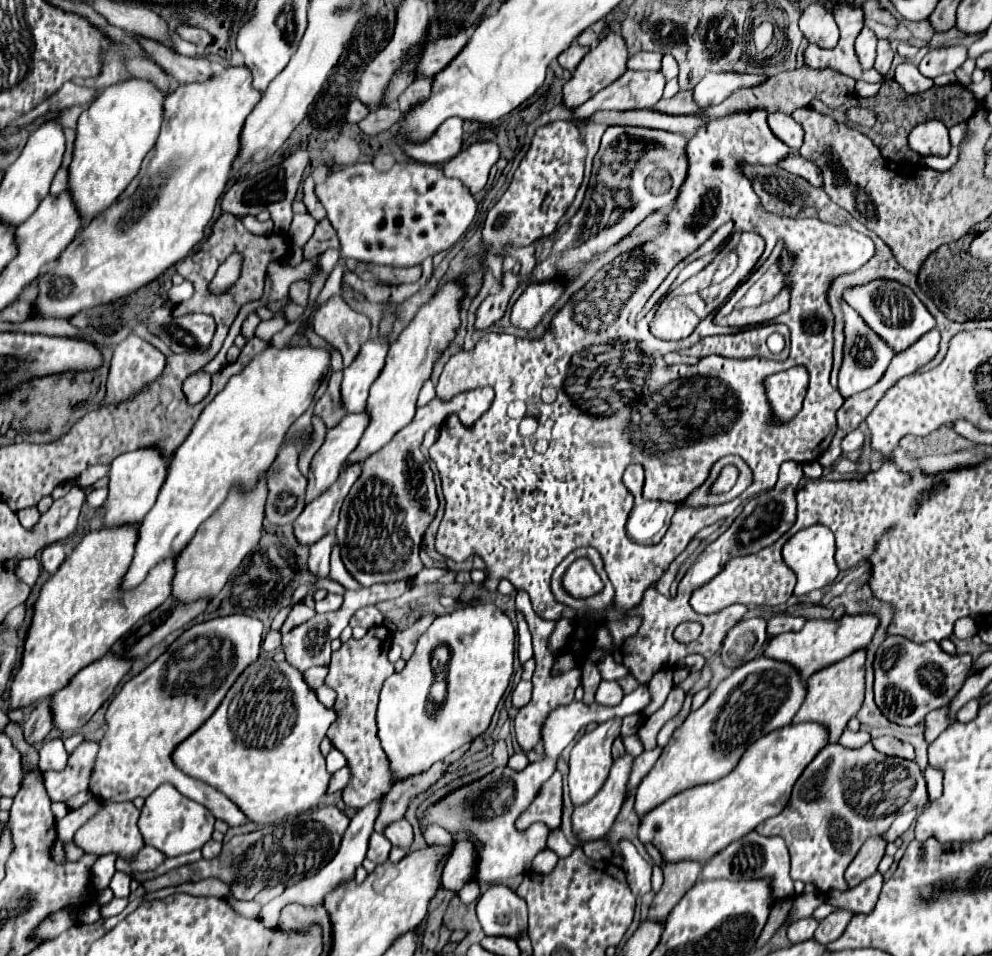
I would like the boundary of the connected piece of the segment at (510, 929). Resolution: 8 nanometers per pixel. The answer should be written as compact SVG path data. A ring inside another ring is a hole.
M492 884L478 900L478 920L486 936L520 938L528 932L526 902L504 884Z

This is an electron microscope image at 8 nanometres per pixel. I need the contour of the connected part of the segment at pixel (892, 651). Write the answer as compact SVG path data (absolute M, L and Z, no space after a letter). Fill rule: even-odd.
M888 636L874 656L874 698L880 712L900 726L916 726L932 710L944 708L972 676L970 654L946 654L938 642L910 642L902 636Z

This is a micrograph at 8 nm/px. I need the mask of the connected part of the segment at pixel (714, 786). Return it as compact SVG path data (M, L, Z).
M816 722L790 724L778 732L770 732L770 736L762 736L758 744L750 744L734 772L718 782L680 792L654 808L654 812L648 812L640 820L640 840L658 848L664 862L696 860L706 864L728 844L752 832L762 820L782 812L790 800L794 782L826 744L828 732Z

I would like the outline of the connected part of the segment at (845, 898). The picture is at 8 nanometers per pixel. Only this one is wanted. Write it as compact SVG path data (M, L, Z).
M874 872L870 878L866 878L862 884L858 884L852 890L830 890L826 896L826 902L834 908L850 908L854 914L858 912L870 912L878 900L878 894L884 886L882 872Z

